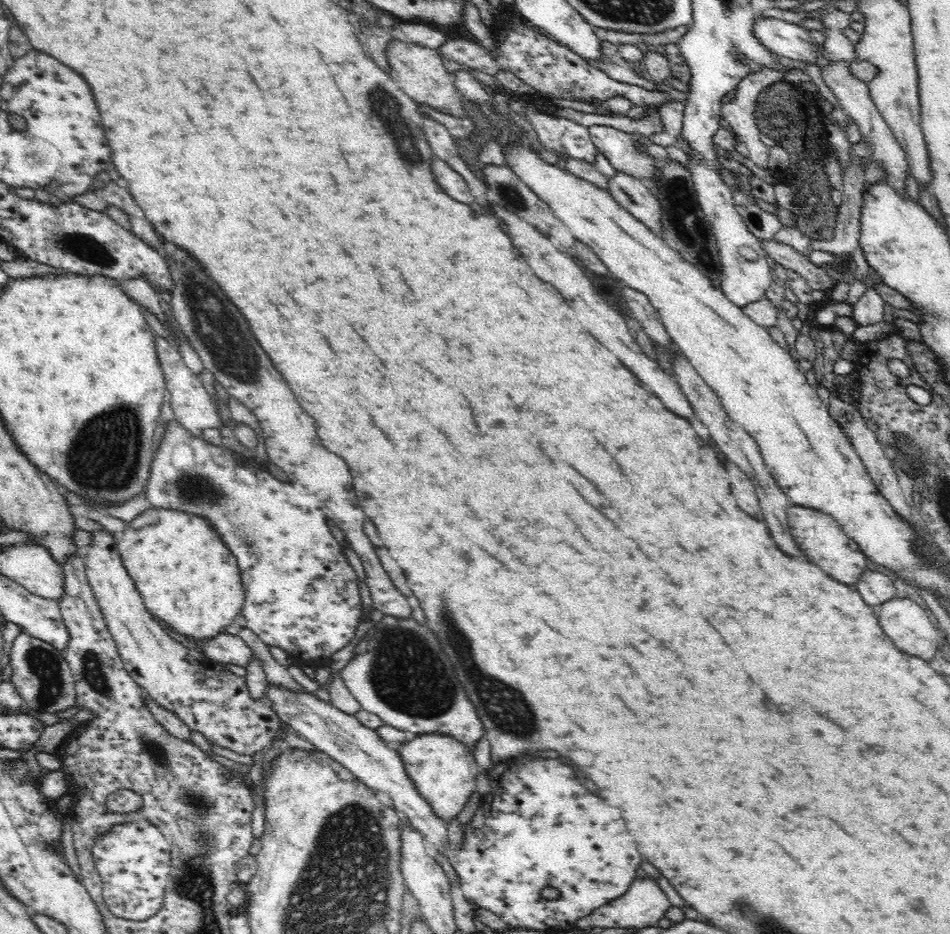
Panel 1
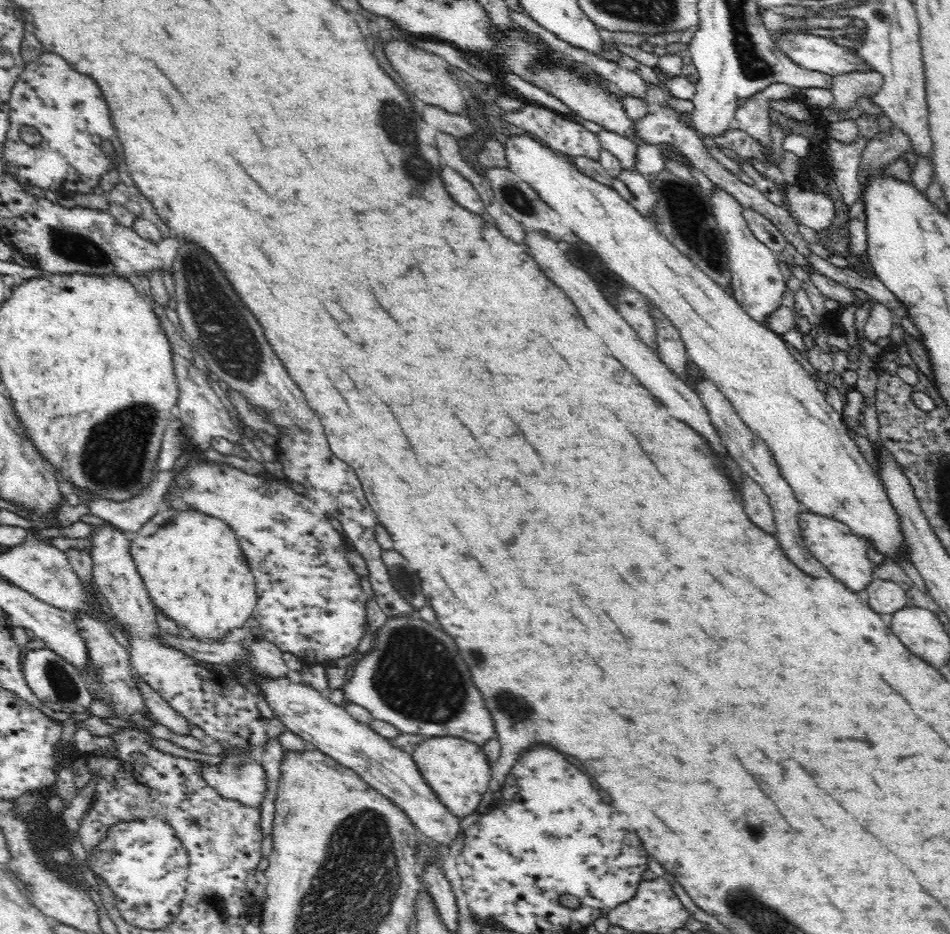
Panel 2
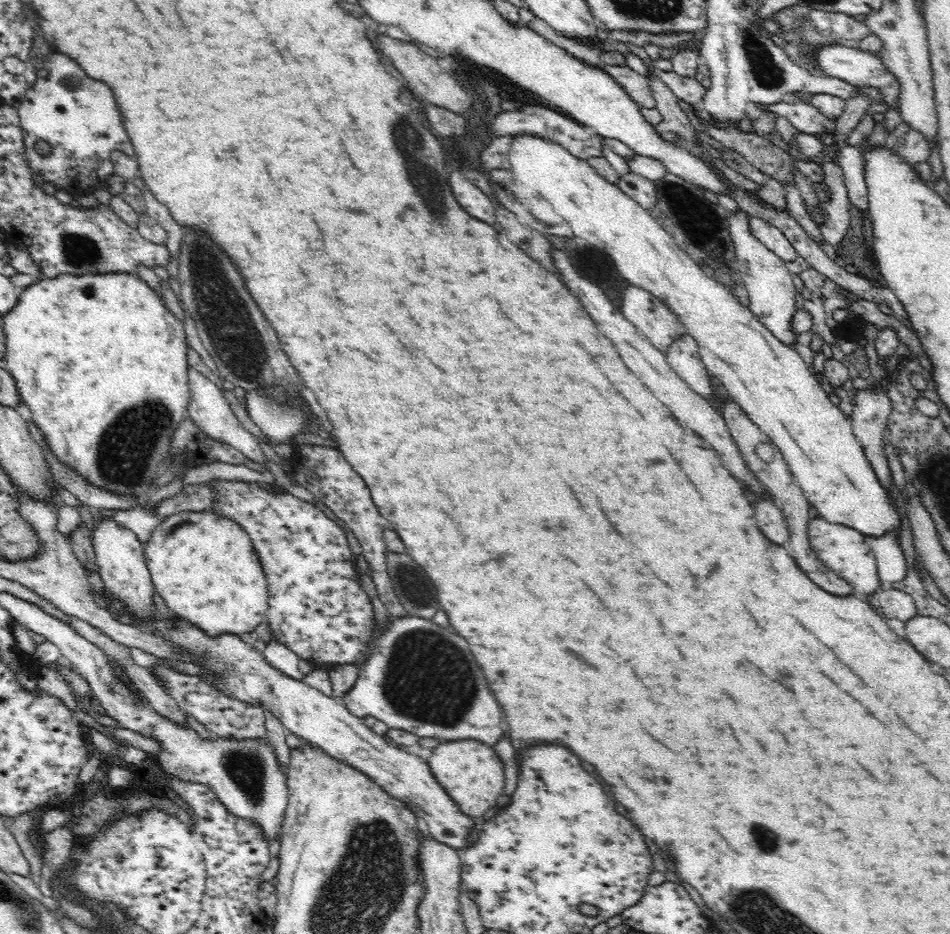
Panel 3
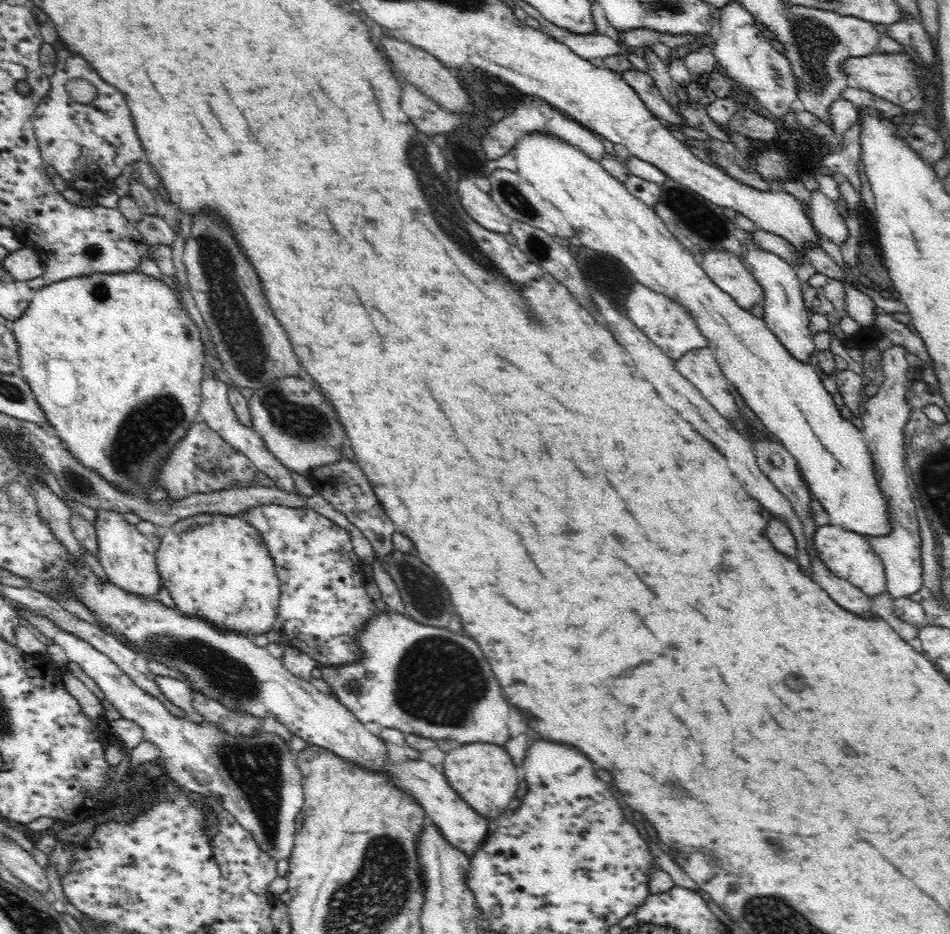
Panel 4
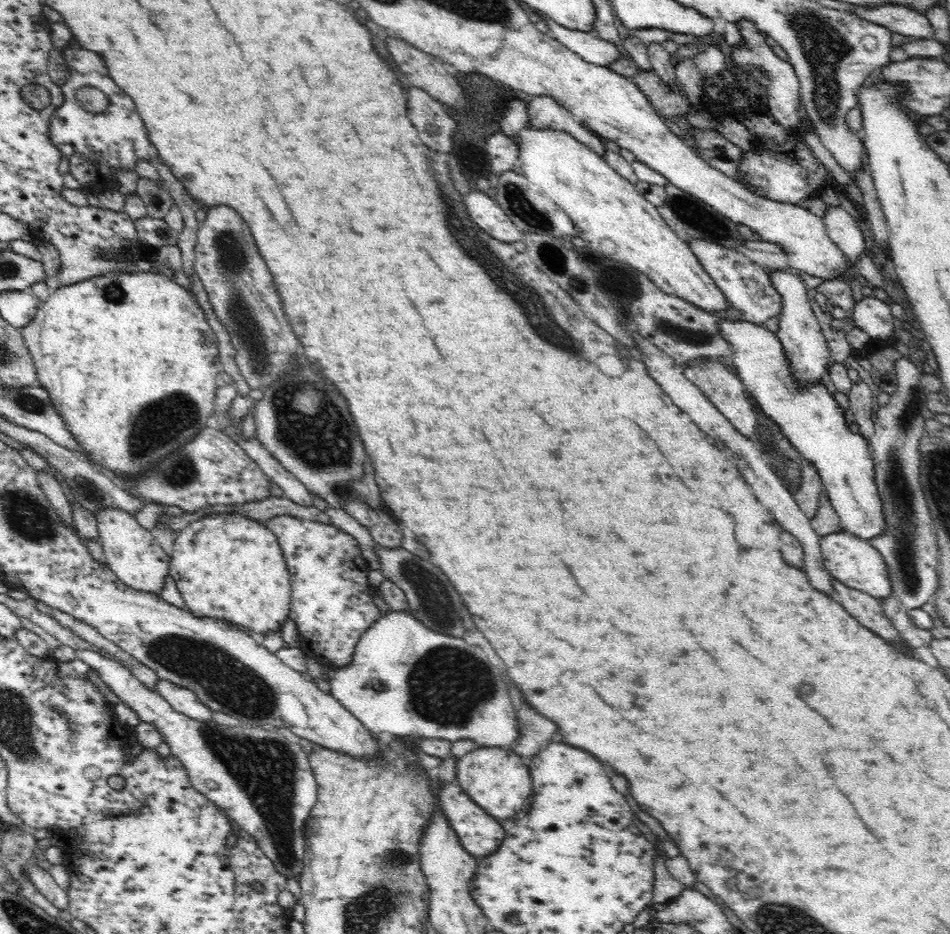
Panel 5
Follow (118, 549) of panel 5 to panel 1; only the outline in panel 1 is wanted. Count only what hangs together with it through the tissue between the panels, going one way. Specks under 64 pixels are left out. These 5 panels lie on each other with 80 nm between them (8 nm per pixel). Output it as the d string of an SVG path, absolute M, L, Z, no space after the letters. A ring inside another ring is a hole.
M96 530L91 533L91 545L86 552L85 574L87 575L89 583L92 585L93 595L97 600L97 606L100 607L101 614L104 615L105 627L108 628L109 634L113 637L113 640L116 643L117 652L120 655L121 661L124 663L129 675L132 676L132 678L144 690L145 696L154 699L154 701L158 702L160 706L166 708L166 710L170 711L170 713L176 714L176 716L186 723L192 731L202 733L209 742L218 744L218 746L224 746L224 748L228 748L228 750L233 750L238 753L240 752L240 754L255 754L256 752L261 752L261 750L266 748L266 746L271 745L275 740L277 733L280 732L279 729L281 728L281 721L279 720L277 713L270 707L267 696L262 701L254 700L254 698L250 695L245 679L225 670L221 663L213 662L213 660L208 659L208 656L197 654L195 648L184 644L183 641L171 637L166 630L160 626L160 623L156 621L153 614L150 614L150 611L146 608L142 595L139 593L137 586L135 586L133 578L129 575L129 572L123 565L122 557L117 551L115 535L106 530Z

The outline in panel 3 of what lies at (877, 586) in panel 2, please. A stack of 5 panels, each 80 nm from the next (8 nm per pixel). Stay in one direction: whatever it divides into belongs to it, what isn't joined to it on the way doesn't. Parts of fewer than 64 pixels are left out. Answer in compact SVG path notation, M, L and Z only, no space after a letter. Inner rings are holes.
M880 588L871 597L880 604L882 612L889 618L897 618L905 623L918 615L914 599L900 590Z

